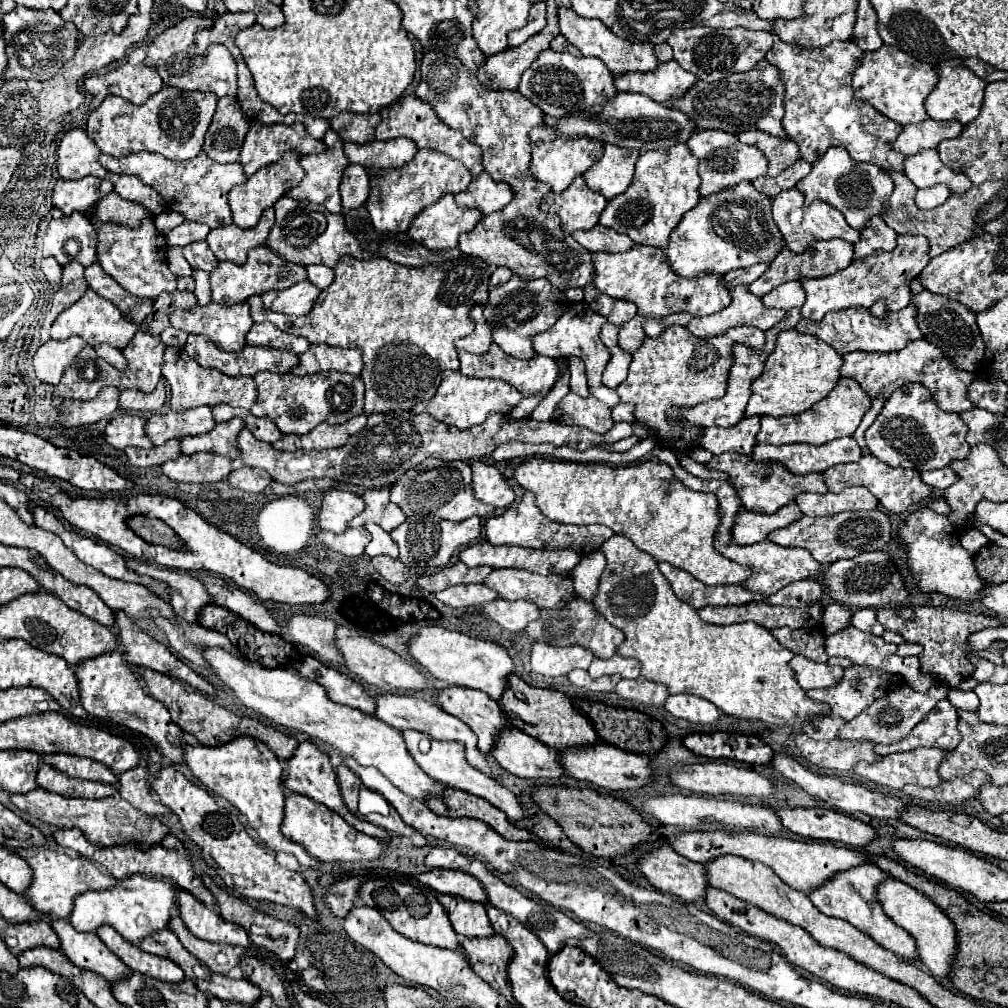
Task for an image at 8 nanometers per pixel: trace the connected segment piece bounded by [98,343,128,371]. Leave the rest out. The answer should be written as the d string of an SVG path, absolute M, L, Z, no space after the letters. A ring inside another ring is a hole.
M102 343L102 345L98 345L98 357L100 359L104 359L104 361L108 361L112 367L116 367L118 371L122 371L122 369L126 369L126 357L122 355L122 351L120 349L116 349L116 347L112 347L112 345L108 345L108 343Z

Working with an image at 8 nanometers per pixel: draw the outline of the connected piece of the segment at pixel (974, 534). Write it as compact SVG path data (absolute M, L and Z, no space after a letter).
M970 529L970 531L967 531L969 533L963 534L960 537L960 544L966 549L972 556L976 555L978 551L984 545L987 545L989 543L988 539L983 533L980 533L977 529Z

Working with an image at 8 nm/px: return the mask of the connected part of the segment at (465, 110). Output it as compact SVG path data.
M424 51L420 61L422 81L416 95L428 101L438 117L452 129L464 133L468 141L482 149L484 171L496 181L512 187L514 199L498 213L488 215L474 231L462 233L458 249L476 255L494 265L508 267L520 279L548 279L560 291L570 287L584 287L592 281L592 253L580 247L570 235L558 227L558 219L540 215L540 201L550 191L548 185L530 177L530 129L544 127L544 113L538 105L516 91L484 89L476 77L462 65L460 59L436 51Z

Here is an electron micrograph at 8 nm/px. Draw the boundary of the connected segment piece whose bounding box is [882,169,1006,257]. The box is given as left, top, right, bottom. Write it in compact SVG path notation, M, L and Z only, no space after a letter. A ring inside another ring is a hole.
M884 169L884 173L888 173L892 179L894 179L894 191L892 195L888 197L888 207L882 211L882 219L898 233L898 235L924 235L928 241L930 241L930 251L928 255L930 257L936 257L960 243L964 243L970 235L972 235L972 229L974 229L974 217L976 217L976 211L988 203L992 199L994 193L998 193L1006 181L988 181L988 183L982 183L980 187L974 185L970 187L966 193L962 195L950 195L946 199L946 203L930 209L930 211L922 211L914 205L914 195L916 195L916 187L912 185L912 181L908 181L908 177L900 171L894 171L894 169Z

